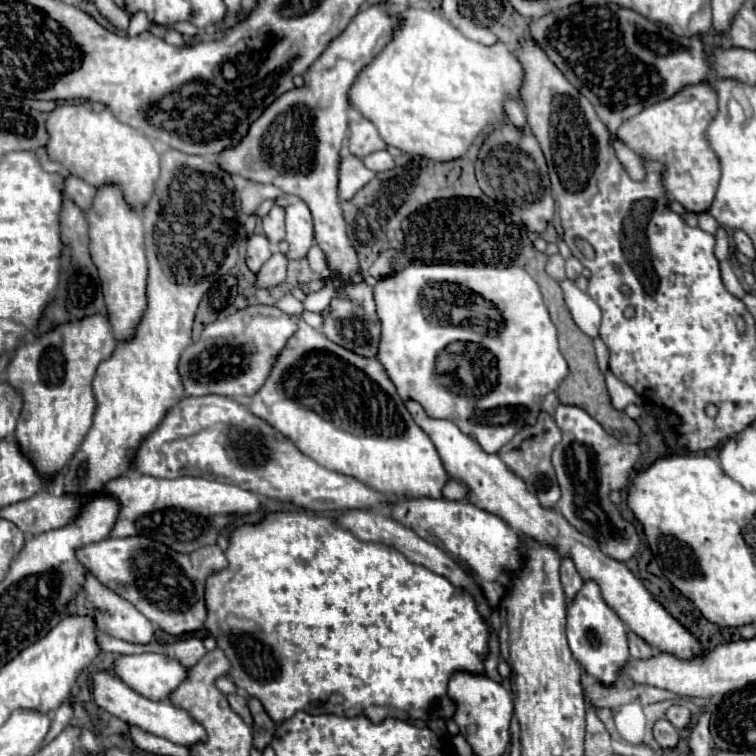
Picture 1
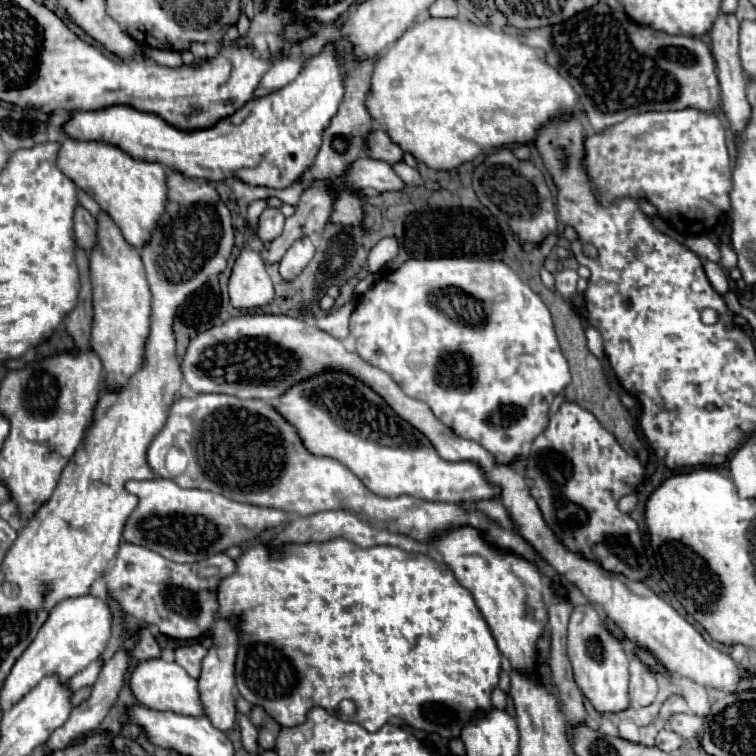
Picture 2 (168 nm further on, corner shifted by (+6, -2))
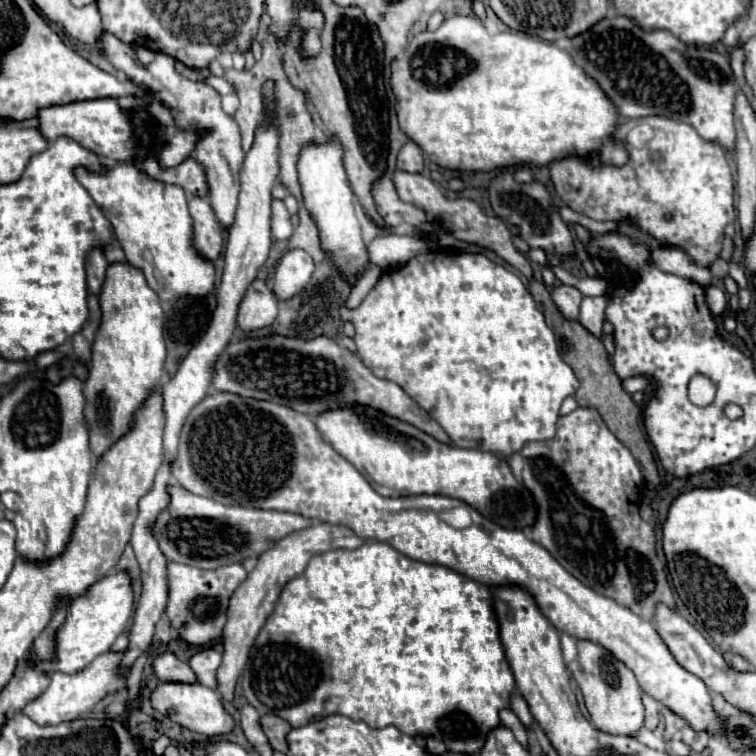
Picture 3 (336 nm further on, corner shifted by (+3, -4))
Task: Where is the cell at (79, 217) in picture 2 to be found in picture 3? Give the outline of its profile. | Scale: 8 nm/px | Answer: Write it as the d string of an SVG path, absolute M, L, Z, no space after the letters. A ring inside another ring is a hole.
M94 248L88 256L88 262L86 262L86 274L88 274L88 290L98 296L100 294L100 288L104 284L104 278L106 278L106 268L110 266L110 262L106 260L104 252L100 248Z

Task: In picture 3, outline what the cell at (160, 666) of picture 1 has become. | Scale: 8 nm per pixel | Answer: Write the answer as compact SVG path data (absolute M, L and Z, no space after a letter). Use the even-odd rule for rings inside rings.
M160 682L158 688L152 692L152 706L162 712L164 716L168 716L170 720L178 722L180 726L204 734L204 736L222 736L234 730L234 718L228 714L228 710L224 708L220 696L210 690L208 686L202 684L194 684L194 686L186 686L186 684L172 684L172 682Z

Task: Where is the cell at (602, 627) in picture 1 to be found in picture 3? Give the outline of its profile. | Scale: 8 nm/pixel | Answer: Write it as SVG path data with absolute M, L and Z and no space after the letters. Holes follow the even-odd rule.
M578 640L578 652L580 652L578 660L568 664L568 668L582 690L584 704L590 712L590 722L598 730L608 734L636 736L638 730L644 726L644 704L642 690L634 674L622 662L618 662L608 650L604 650L594 642Z

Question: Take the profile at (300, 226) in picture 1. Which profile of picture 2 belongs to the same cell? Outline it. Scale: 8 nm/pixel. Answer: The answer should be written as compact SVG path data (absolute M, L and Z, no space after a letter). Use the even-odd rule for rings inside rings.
M307 236L295 240L291 244L291 248L285 252L285 256L281 258L281 262L279 262L281 276L285 280L291 280L297 274L301 274L301 270L311 262L313 252L315 252L315 246L313 246L313 242Z

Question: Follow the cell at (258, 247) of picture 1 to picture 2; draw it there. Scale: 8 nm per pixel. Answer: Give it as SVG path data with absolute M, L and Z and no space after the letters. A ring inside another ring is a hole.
M243 248L235 260L229 278L231 304L239 310L259 308L273 302L271 278L265 270L263 258L251 248Z

